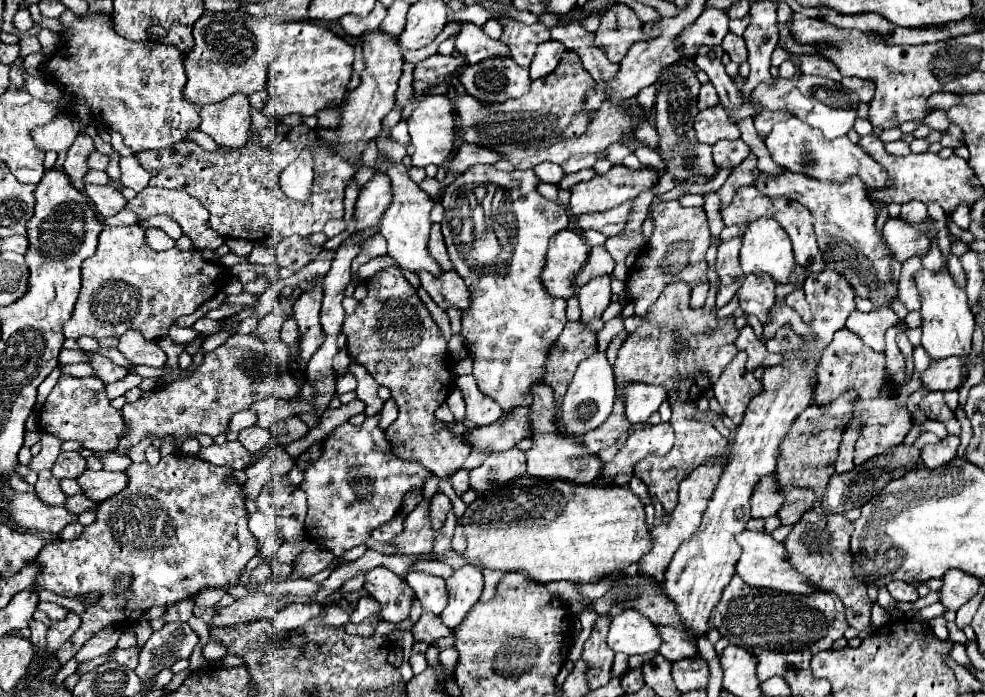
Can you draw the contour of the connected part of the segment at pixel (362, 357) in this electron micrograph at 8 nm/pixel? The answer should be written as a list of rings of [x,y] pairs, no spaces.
[[[400,270],[376,272],[370,280],[366,280],[366,290],[368,290],[368,296],[362,302],[358,302],[356,312],[348,316],[342,326],[342,332],[348,338],[348,346],[346,346],[348,354],[354,362],[362,364],[380,386],[390,388],[392,398],[398,402],[398,408],[400,408],[398,420],[388,428],[388,438],[392,440],[396,456],[416,460],[438,478],[446,478],[454,474],[470,454],[470,446],[464,444],[460,436],[456,436],[450,428],[436,428],[436,420],[434,420],[434,410],[438,408],[438,404],[446,400],[448,390],[452,388],[450,386],[452,374],[446,364],[448,360],[446,340],[442,332],[438,330],[438,326],[434,324],[430,312],[426,310],[426,306],[422,304],[422,300],[418,298],[418,294],[402,276]]]

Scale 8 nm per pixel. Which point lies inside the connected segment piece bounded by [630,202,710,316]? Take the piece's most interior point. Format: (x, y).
(670, 254)

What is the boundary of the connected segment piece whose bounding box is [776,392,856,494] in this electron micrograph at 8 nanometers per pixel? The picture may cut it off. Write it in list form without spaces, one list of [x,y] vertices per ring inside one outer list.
[[[842,392],[834,402],[830,402],[828,408],[820,408],[818,404],[812,404],[806,412],[802,412],[800,420],[794,422],[792,430],[786,434],[782,446],[780,446],[780,458],[778,458],[778,484],[784,486],[800,486],[800,488],[812,488],[814,492],[824,492],[824,486],[828,484],[830,476],[834,474],[834,462],[838,458],[838,446],[842,442],[844,426],[848,424],[852,412],[854,412],[854,400],[856,392]]]

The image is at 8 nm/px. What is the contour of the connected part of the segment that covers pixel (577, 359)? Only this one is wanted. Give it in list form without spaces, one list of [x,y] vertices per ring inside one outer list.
[[[568,322],[550,348],[544,382],[554,388],[554,398],[560,402],[576,366],[596,352],[596,332],[586,332],[582,322]]]

